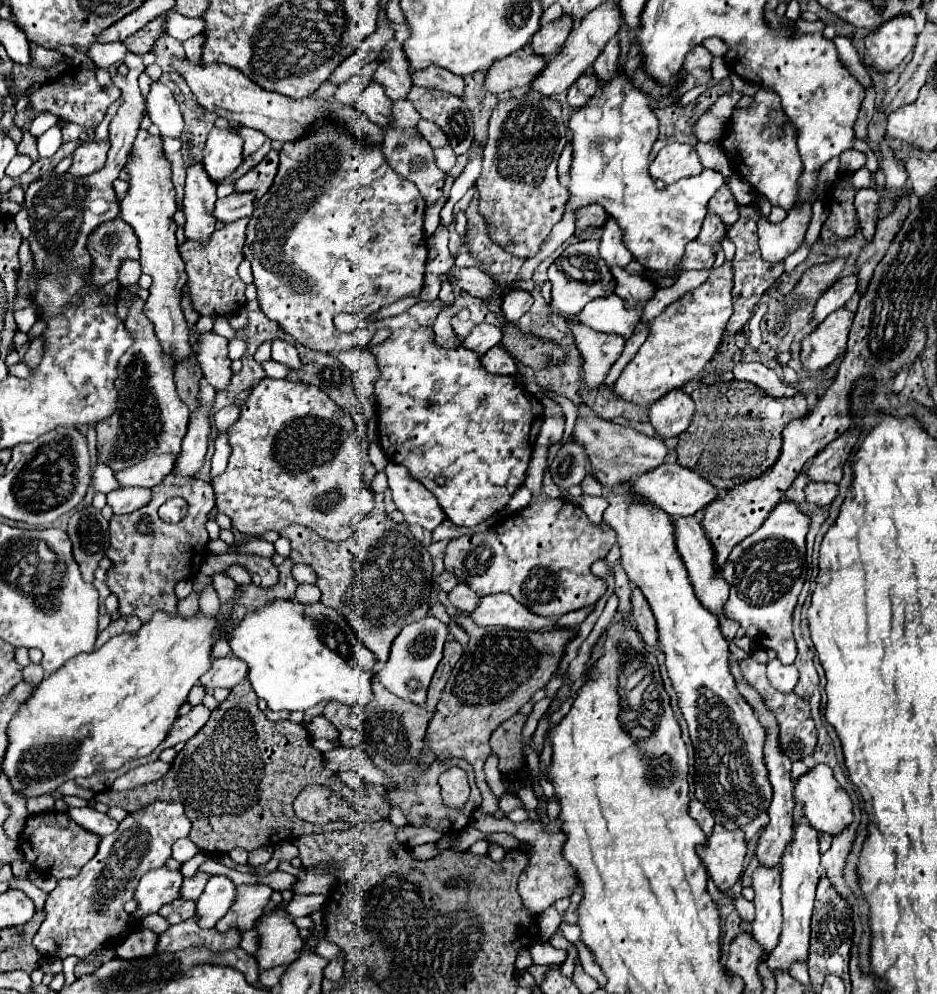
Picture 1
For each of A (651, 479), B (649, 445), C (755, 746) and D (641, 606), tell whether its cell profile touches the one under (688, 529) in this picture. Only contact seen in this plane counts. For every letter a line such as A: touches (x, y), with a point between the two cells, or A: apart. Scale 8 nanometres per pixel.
A: touches (684, 516)
B: apart
C: touches (688, 574)
D: apart

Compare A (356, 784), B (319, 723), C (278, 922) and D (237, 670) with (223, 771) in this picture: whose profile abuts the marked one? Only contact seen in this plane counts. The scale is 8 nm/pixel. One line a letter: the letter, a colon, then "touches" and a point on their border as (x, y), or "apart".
A: touches (344, 783)
B: touches (307, 731)
C: apart
D: touches (238, 683)

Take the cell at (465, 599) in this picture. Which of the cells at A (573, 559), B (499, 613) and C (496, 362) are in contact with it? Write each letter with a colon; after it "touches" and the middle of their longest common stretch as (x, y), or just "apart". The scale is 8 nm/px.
A: touches (470, 588)
B: touches (476, 607)
C: apart

